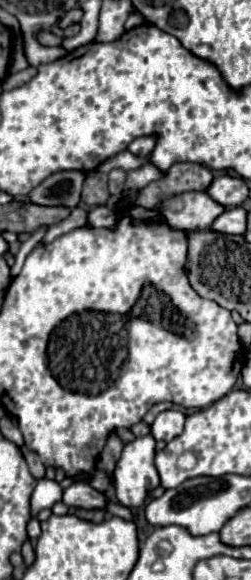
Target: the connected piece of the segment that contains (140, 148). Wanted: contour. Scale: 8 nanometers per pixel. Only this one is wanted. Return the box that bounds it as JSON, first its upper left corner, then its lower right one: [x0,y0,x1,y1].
[128,136,156,158]

